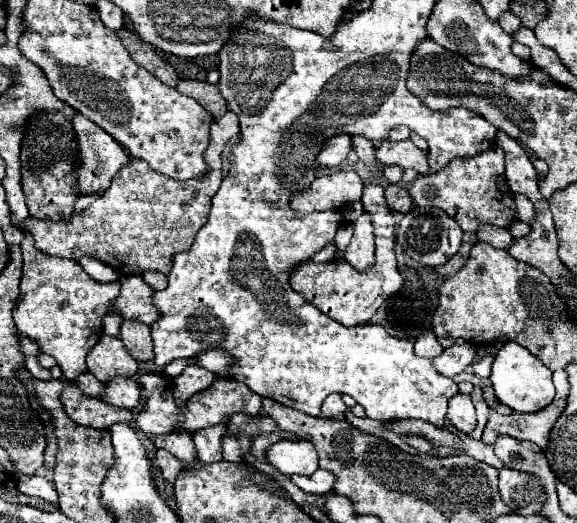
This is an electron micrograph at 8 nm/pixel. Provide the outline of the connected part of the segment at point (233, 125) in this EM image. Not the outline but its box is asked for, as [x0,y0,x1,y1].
[17,112,239,276]

